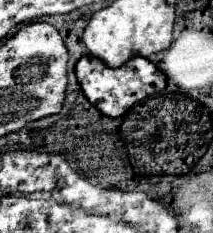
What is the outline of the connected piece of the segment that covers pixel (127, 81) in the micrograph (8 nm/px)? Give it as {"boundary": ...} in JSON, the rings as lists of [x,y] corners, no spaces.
{"boundary":[[[86,54],[76,64],[76,76],[90,104],[94,104],[98,110],[102,110],[110,118],[122,118],[134,104],[166,88],[164,72],[160,72],[156,64],[152,64],[148,58],[142,58],[142,56],[128,60],[120,68],[110,68],[110,66],[104,66],[104,62],[100,62],[98,58]]]}

